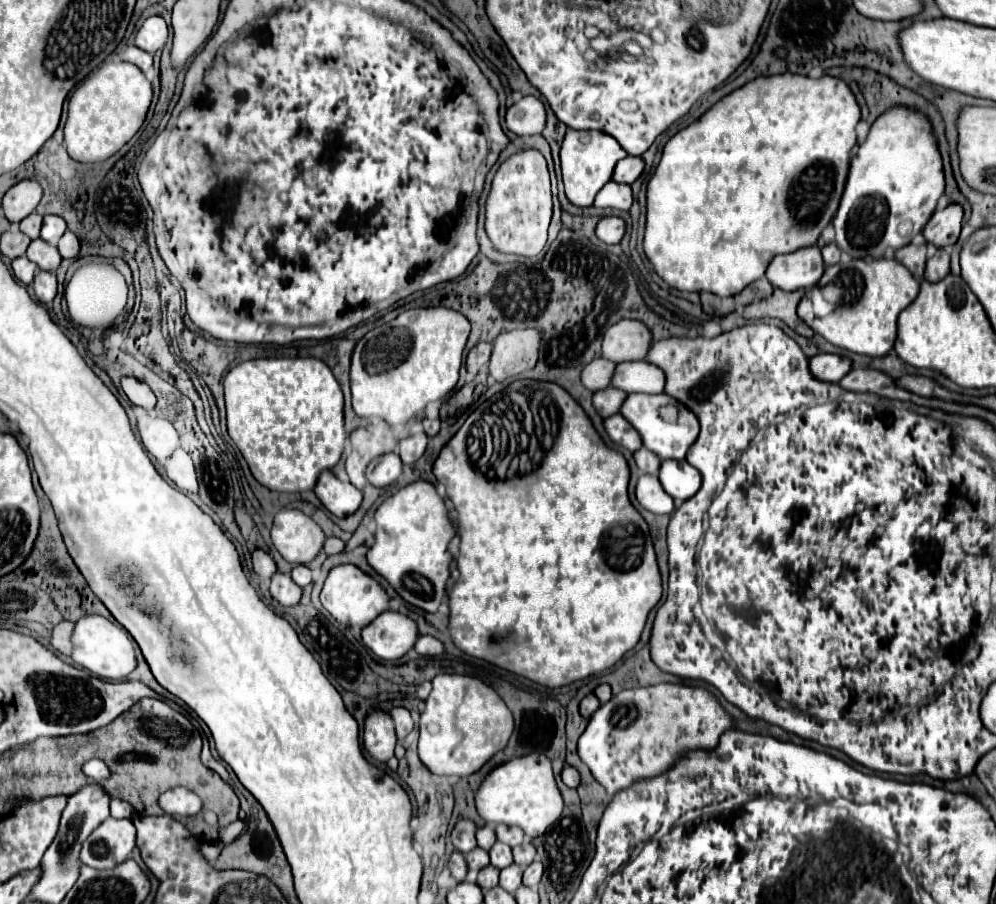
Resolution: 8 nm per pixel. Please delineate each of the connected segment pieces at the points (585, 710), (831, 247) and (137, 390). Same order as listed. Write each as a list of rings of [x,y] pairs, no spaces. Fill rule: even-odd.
[[[589,694],[589,696],[585,696],[585,698],[581,700],[579,714],[581,714],[583,718],[589,718],[597,708],[599,708],[599,700],[595,698],[595,694]]]
[[[827,244],[821,252],[823,252],[823,262],[825,262],[825,266],[837,264],[839,258],[841,258],[841,250],[839,250],[835,244]]]
[[[123,376],[121,388],[135,406],[141,406],[141,408],[147,408],[147,410],[155,406],[155,394],[151,392],[151,388],[145,382],[139,382],[137,378],[131,378],[131,376],[127,376],[127,378]]]

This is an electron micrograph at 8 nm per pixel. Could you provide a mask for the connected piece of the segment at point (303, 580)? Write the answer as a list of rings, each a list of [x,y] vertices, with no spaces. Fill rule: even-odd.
[[[295,566],[295,568],[291,570],[291,578],[293,578],[293,582],[295,582],[297,586],[305,588],[307,584],[311,584],[311,570],[309,570],[307,566]]]

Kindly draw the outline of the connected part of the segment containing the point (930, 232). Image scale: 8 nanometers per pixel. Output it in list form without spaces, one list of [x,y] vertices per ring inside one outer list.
[[[947,204],[939,208],[923,228],[927,244],[933,244],[937,248],[953,246],[959,240],[961,218],[963,218],[963,208],[959,204]]]

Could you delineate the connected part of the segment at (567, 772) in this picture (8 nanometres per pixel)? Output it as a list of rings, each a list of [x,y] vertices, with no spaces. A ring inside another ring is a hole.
[[[565,766],[563,768],[561,778],[563,778],[565,786],[569,786],[569,788],[577,788],[579,786],[579,772],[575,768],[571,768],[571,766]]]

